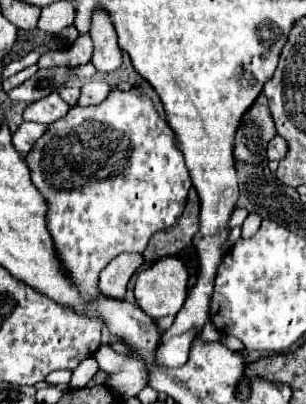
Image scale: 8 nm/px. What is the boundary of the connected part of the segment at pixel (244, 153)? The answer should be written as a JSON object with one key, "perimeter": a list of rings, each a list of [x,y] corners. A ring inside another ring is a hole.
{"perimeter":[[[261,92],[257,100],[251,104],[251,108],[241,118],[241,124],[235,132],[233,156],[245,162],[263,162],[267,142],[275,134],[277,130],[275,130],[275,124],[267,106],[267,98]]]}

